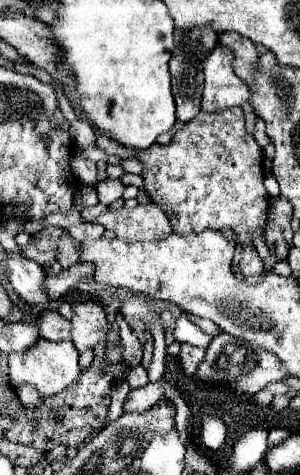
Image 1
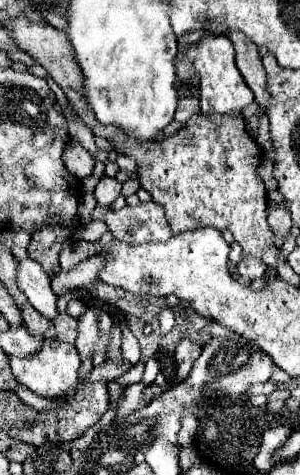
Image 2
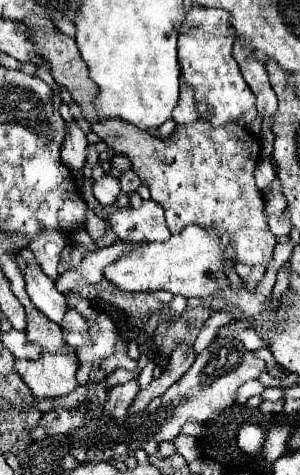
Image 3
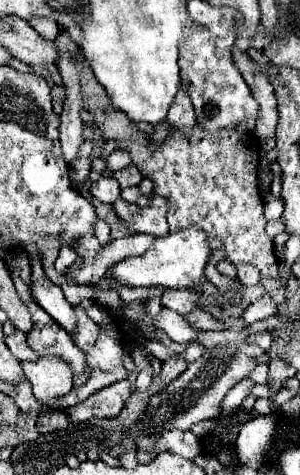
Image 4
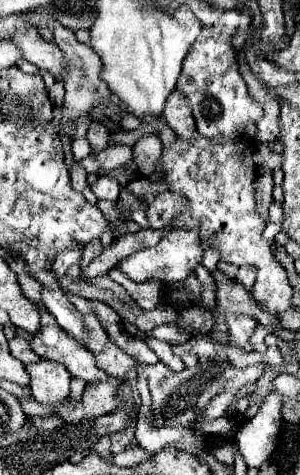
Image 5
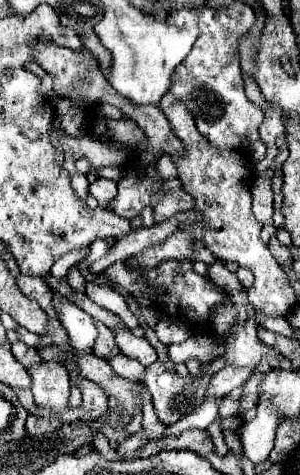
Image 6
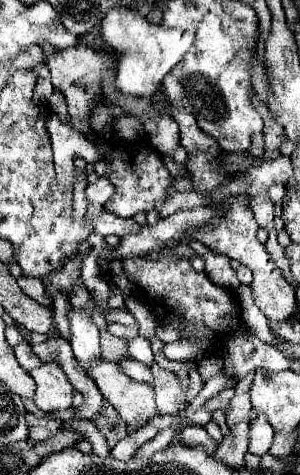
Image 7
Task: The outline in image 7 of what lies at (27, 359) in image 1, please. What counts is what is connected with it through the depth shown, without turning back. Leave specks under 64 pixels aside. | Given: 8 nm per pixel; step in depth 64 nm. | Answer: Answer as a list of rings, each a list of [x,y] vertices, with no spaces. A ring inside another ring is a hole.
[[[46,362],[34,368],[30,376],[36,380],[34,404],[44,412],[66,410],[72,406],[72,384],[68,382],[64,370],[56,362]]]

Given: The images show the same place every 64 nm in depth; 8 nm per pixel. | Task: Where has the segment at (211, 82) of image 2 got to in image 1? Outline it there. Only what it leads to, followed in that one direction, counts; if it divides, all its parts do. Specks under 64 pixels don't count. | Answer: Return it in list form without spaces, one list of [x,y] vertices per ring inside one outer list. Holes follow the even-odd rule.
[[[216,46],[204,60],[204,76],[206,76],[202,94],[204,112],[220,112],[248,102],[250,90],[240,78],[236,78],[236,74],[230,68],[230,62],[232,52],[224,46]]]

